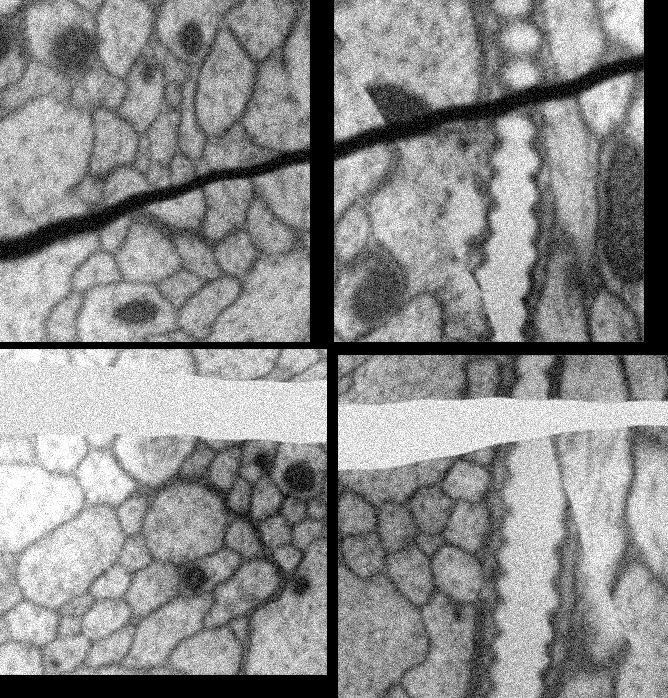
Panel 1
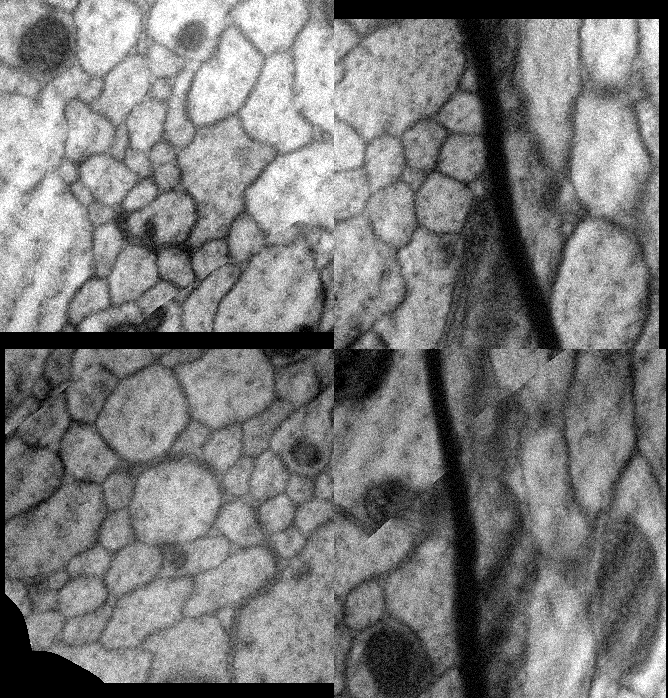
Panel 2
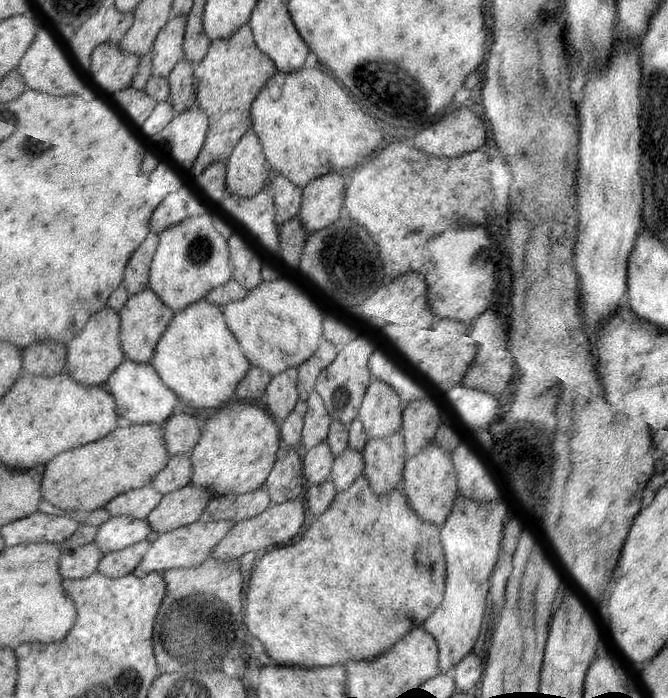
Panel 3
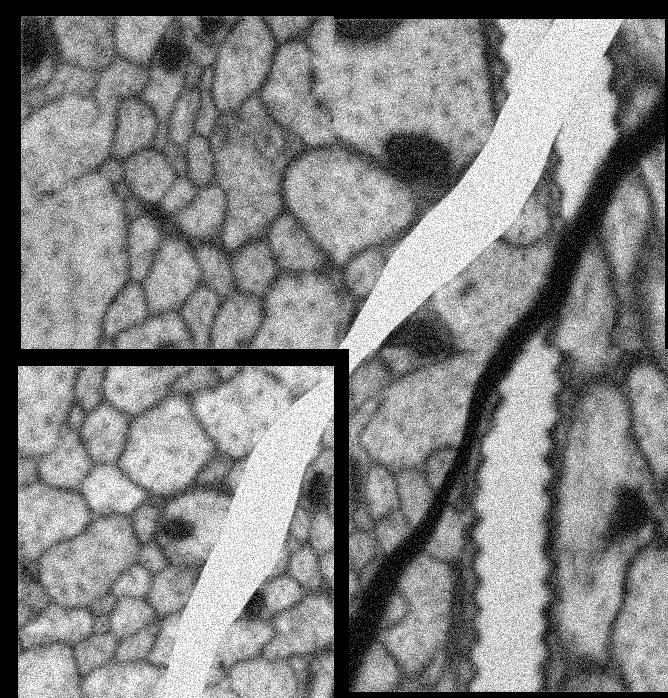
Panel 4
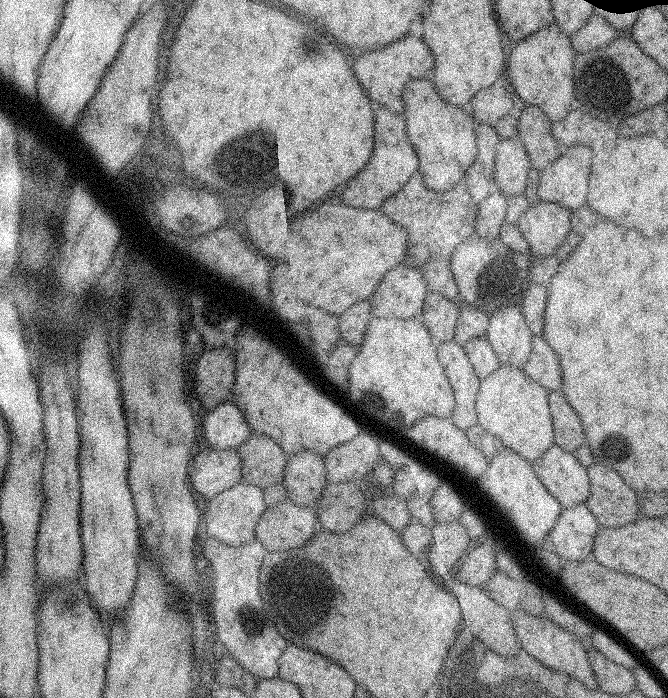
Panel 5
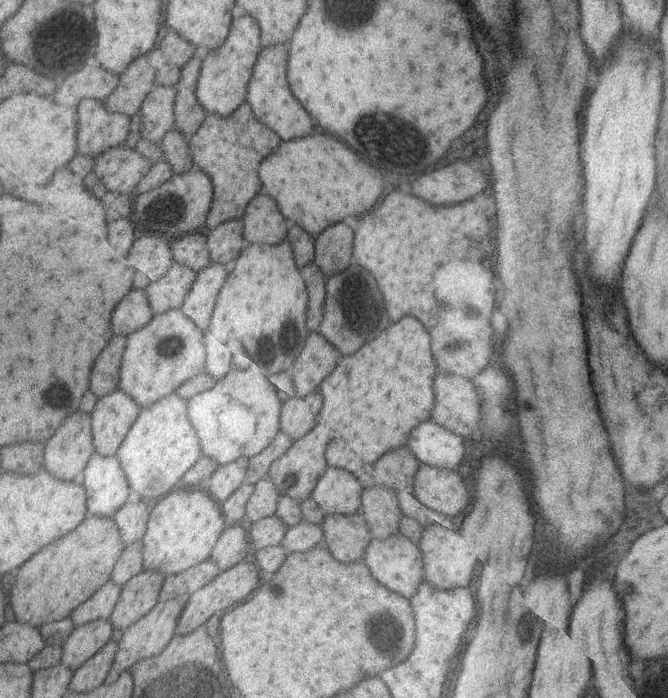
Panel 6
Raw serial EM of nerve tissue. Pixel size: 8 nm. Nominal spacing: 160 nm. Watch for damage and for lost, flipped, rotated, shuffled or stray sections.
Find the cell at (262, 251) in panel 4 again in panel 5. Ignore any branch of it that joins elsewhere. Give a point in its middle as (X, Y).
(439, 316)

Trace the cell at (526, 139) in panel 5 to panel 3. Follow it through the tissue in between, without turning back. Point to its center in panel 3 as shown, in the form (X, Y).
(151, 14)

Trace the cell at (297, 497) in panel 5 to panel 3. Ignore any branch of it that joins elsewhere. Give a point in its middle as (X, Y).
(419, 420)

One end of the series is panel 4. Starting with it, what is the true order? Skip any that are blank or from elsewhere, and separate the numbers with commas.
4, 1, 2, 3, 6, 5

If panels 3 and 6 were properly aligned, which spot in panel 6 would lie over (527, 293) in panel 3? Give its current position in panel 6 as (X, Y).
(528, 349)

